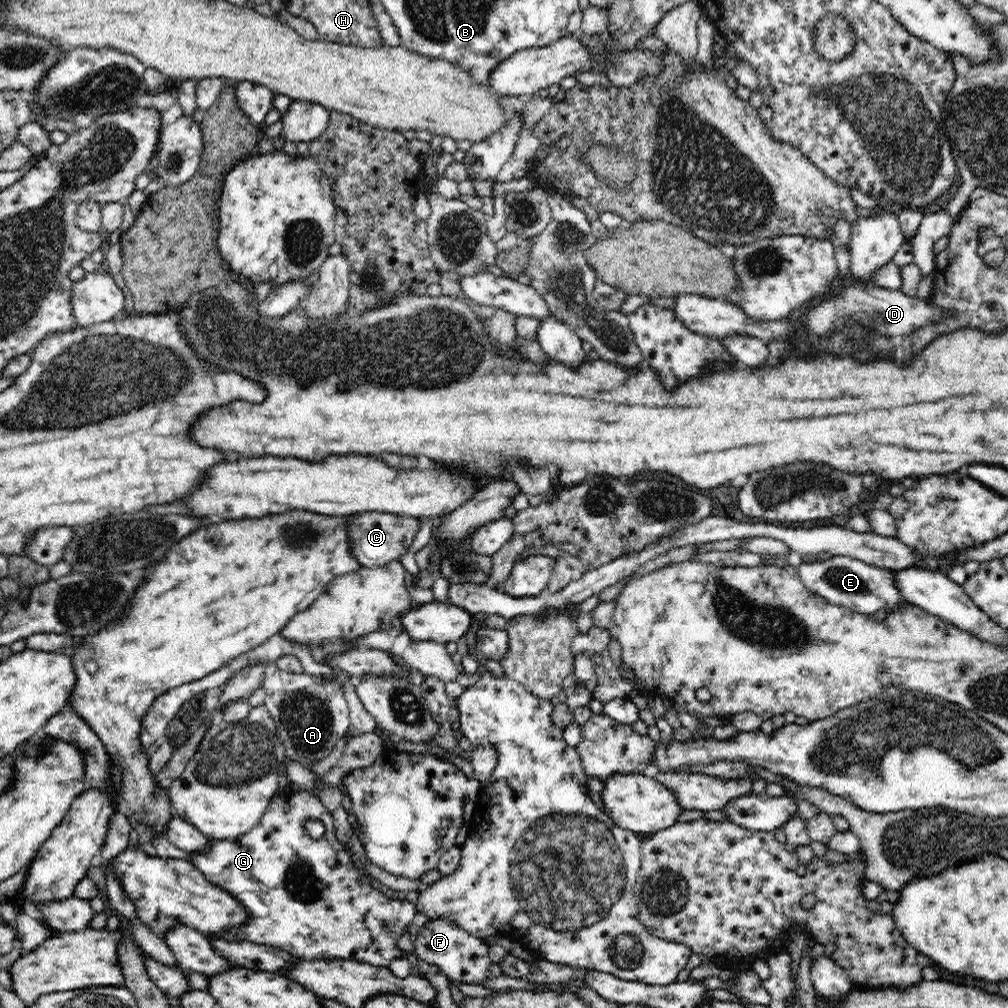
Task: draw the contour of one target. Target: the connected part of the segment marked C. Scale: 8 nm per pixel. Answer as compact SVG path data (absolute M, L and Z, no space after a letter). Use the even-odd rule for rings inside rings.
M378 511L347 515L349 549L361 567L384 566L388 562L398 560L412 546L418 528L419 519L414 516Z

